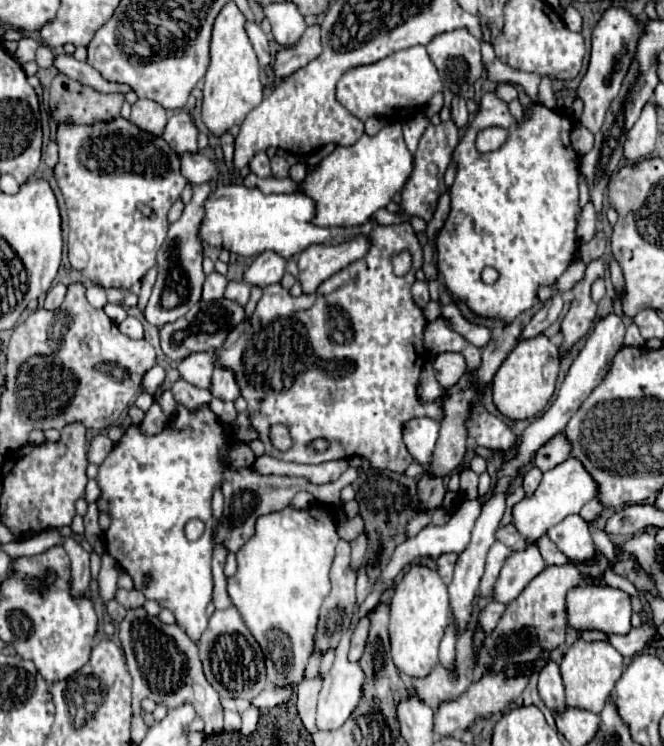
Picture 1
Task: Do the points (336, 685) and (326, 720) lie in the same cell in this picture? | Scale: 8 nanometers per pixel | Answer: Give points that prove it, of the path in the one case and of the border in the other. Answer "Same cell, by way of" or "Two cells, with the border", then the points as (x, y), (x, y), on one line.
Same cell, by way of (331, 703)

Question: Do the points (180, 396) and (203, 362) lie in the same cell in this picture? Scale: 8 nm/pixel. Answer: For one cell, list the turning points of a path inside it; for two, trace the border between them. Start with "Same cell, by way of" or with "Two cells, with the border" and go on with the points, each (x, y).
Two cells, with the border (180, 377), (183, 380), (186, 380), (187, 382), (190, 382), (191, 384), (198, 386), (199, 388), (210, 389)

